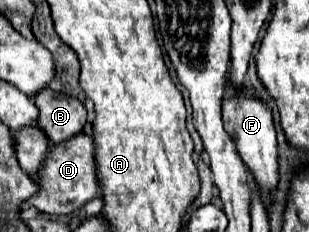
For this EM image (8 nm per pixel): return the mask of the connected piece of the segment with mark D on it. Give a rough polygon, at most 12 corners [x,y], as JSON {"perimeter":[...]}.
{"perimeter":[[94,142],[50,146],[20,210],[72,214],[100,196]]}

